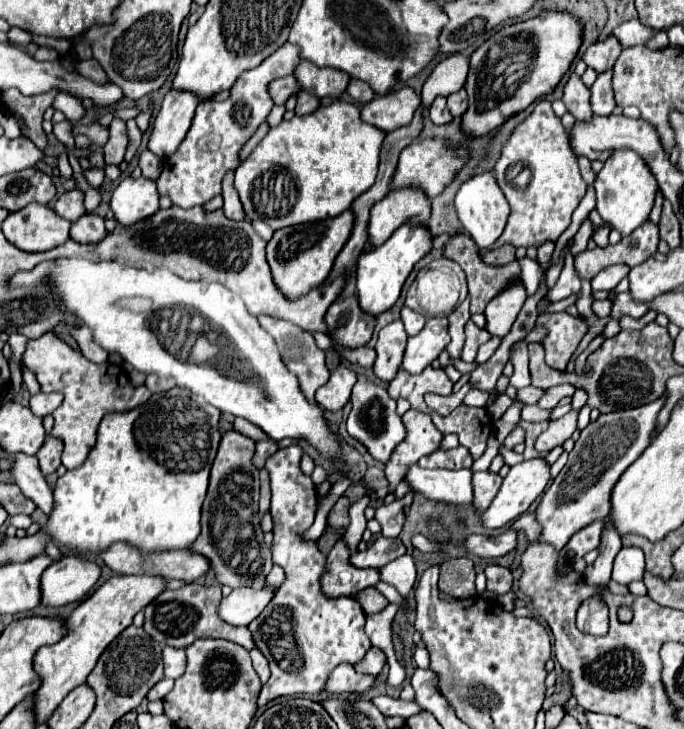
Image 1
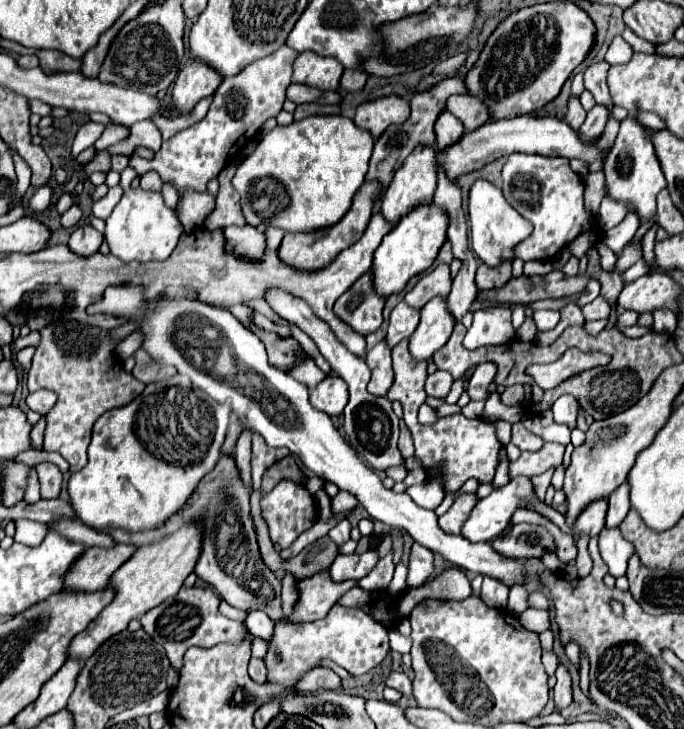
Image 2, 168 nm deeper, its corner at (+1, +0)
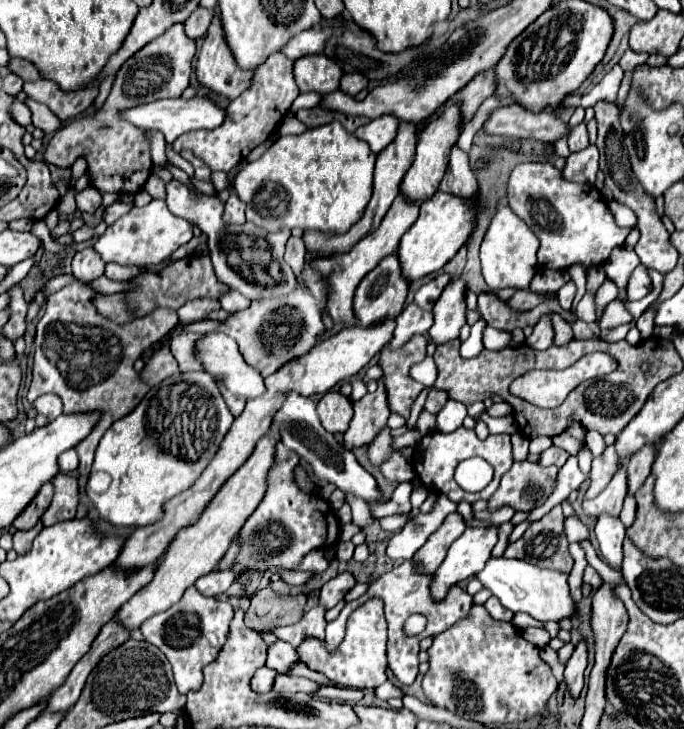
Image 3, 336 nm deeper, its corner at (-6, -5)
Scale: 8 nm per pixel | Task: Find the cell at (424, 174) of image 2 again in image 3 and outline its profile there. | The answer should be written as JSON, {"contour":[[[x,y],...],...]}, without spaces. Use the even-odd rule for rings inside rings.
{"contour":[[[453,103],[447,109],[443,109],[437,115],[437,119],[433,119],[431,123],[427,123],[421,129],[419,139],[417,139],[415,161],[409,167],[409,171],[407,171],[407,175],[403,177],[403,183],[401,183],[401,191],[403,191],[405,197],[409,197],[411,201],[423,201],[423,199],[431,197],[437,191],[439,181],[441,181],[441,177],[443,177],[443,173],[447,169],[447,163],[449,163],[451,147],[459,139],[459,129],[461,129],[461,109],[459,109],[459,103]]]}

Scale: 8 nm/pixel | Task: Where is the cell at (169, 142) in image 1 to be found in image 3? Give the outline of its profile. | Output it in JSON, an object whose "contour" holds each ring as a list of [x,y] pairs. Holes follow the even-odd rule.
{"contour":[[[213,9],[213,21],[209,25],[207,37],[203,41],[203,47],[197,57],[197,79],[201,85],[209,85],[211,91],[235,99],[245,89],[251,87],[253,71],[245,71],[237,65],[231,49],[227,47],[227,41],[223,39],[223,23],[219,9]]]}

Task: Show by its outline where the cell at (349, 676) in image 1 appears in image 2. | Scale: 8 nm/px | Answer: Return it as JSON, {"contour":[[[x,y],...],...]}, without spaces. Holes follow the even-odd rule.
{"contour":[[[314,668],[314,672],[308,672],[304,680],[300,680],[298,690],[302,692],[314,692],[314,690],[340,690],[342,680],[340,676],[330,668]]]}

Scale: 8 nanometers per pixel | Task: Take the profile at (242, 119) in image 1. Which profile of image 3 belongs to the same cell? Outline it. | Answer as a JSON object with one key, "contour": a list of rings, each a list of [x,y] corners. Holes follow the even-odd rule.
{"contour":[[[273,53],[263,65],[255,69],[255,81],[251,89],[231,101],[227,107],[227,121],[217,129],[201,129],[185,133],[173,142],[173,149],[191,149],[199,159],[203,159],[211,171],[231,171],[241,163],[257,145],[265,143],[267,137],[281,125],[283,117],[291,109],[291,103],[299,95],[299,87],[293,79],[293,61],[283,57],[283,53]]]}

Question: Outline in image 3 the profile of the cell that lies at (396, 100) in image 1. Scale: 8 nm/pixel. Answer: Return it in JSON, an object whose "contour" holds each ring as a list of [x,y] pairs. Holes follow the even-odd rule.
{"contour":[[[383,115],[379,119],[373,119],[371,123],[359,127],[355,131],[355,137],[359,141],[365,141],[371,151],[377,155],[379,151],[383,151],[391,139],[395,139],[395,133],[397,133],[397,127],[399,127],[399,119],[391,117],[391,115]]]}

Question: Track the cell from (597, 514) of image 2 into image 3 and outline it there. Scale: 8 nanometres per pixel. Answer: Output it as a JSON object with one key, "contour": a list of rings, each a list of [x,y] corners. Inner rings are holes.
{"contour":[[[623,467],[615,473],[611,483],[595,499],[583,501],[583,511],[587,515],[593,515],[593,517],[599,517],[599,513],[619,515],[625,495],[627,495],[627,469]]]}

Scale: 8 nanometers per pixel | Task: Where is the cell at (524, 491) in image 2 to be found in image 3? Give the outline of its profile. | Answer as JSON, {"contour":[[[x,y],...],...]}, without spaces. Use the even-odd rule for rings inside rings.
{"contour":[[[465,529],[465,533],[449,547],[445,561],[433,573],[429,585],[433,601],[443,601],[453,585],[475,577],[491,557],[495,543],[495,529]]]}

